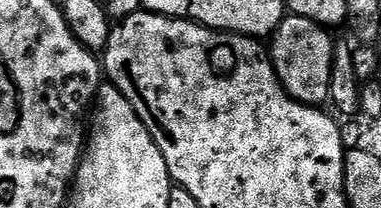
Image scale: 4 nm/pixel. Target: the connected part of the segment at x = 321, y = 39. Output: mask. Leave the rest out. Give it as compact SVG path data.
M286 16L271 35L273 41L271 57L277 78L283 84L285 91L304 106L320 107L330 101L329 89L333 75L335 38L329 34L332 33L326 27L311 20Z

